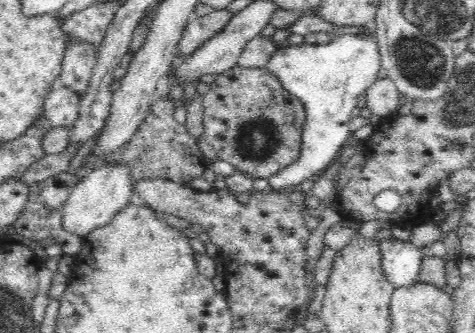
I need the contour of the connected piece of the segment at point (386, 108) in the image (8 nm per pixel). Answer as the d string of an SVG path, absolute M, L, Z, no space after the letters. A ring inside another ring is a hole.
M389 77L378 78L365 94L367 108L380 119L396 113L395 110L404 99L397 90L397 85Z

